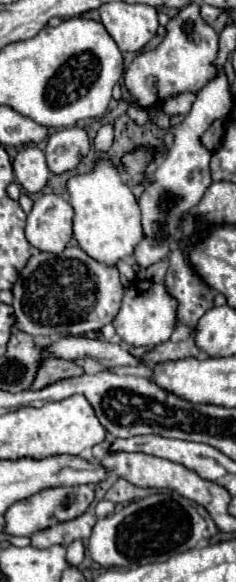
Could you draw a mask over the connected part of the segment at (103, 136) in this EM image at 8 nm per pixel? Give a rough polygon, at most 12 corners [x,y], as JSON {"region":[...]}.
{"region":[[111,123],[101,125],[93,139],[97,153],[113,145]]}

